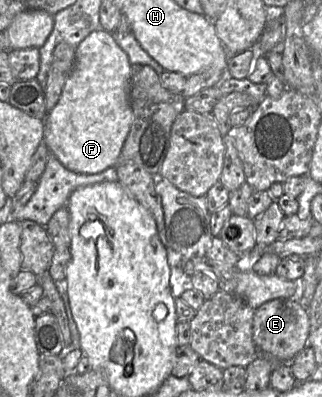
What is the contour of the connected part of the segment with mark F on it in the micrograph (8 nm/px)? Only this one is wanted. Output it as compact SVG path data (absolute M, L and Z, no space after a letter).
M97 29L75 50L75 64L57 104L44 118L43 143L68 170L98 174L114 167L133 118L130 106L131 63L113 34Z

